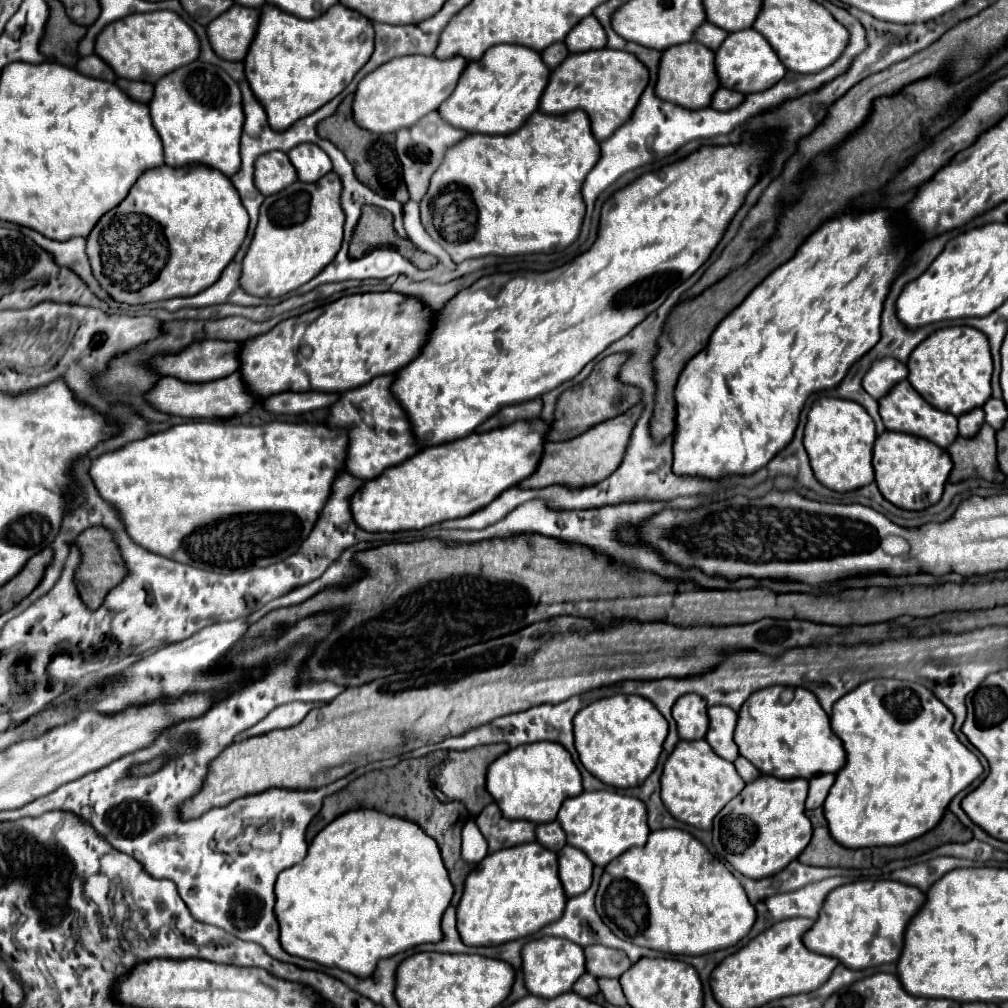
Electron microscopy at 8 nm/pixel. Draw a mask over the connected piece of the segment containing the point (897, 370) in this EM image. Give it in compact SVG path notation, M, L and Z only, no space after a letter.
M884 357L874 363L874 367L866 373L862 387L866 393L870 393L874 399L884 397L896 383L904 381L908 377L908 367L892 357Z

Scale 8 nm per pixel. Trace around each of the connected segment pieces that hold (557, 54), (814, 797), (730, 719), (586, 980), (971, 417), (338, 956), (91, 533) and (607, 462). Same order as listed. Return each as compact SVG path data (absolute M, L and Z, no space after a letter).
M566 43L552 45L552 49L544 49L544 53L542 53L542 57L544 57L544 61L548 61L550 69L556 69L568 55L570 55L570 51L568 51Z
M824 773L820 777L812 777L810 779L810 791L808 791L808 799L806 799L806 809L818 809L822 807L830 787L834 785L834 775L832 773Z
M710 707L708 709L710 717L710 729L706 733L706 741L710 747L720 755L726 757L726 761L736 761L738 745L734 743L734 729L738 723L738 715L732 713L732 709L720 707Z
M582 975L576 983L574 983L574 991L582 997L592 997L596 993L600 993L598 989L598 981L592 975Z
M974 409L974 411L958 417L958 429L960 429L962 437L974 437L982 425L984 425L984 411L982 409Z
M356 809L324 827L308 847L306 861L284 869L276 881L276 917L286 953L338 967L360 979L376 971L380 959L404 953L422 943L444 939L442 915L454 895L438 845L416 823L374 809Z
M104 527L86 529L84 533L78 535L76 545L78 545L80 553L82 553L82 561L80 561L80 565L78 565L76 573L74 573L74 583L76 583L78 595L80 595L82 603L88 609L98 609L100 603L104 601L106 593L112 587L116 587L122 581L124 573L126 573L124 563L120 559L120 551L118 551L118 547L116 547L116 543L112 539L112 533L108 529L104 529Z
M634 405L626 413L590 427L580 437L574 437L562 443L544 443L544 451L542 451L536 471L528 479L524 479L518 487L520 489L542 489L550 485L566 485L570 489L580 489L580 487L592 487L600 483L620 465L630 431L636 419L640 417L640 411L642 407Z

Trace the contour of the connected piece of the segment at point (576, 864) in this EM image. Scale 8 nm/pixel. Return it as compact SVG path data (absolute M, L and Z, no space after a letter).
M566 845L558 853L560 881L568 897L576 897L584 893L592 885L592 861L584 857L584 853L572 845Z

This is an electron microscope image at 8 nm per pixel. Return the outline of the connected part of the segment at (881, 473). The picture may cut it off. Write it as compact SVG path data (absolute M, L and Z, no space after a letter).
M886 431L874 443L874 473L880 493L896 507L922 511L936 505L944 493L944 485L952 471L952 459L946 449L932 445L916 435Z

